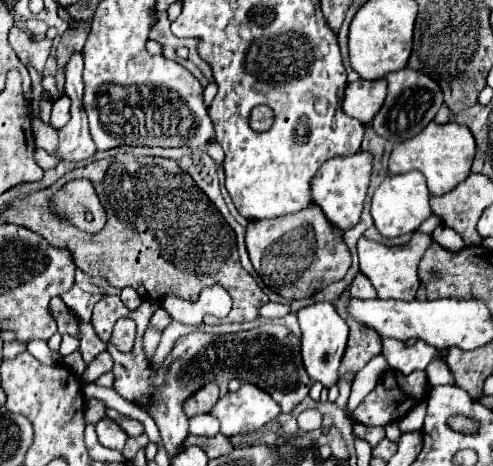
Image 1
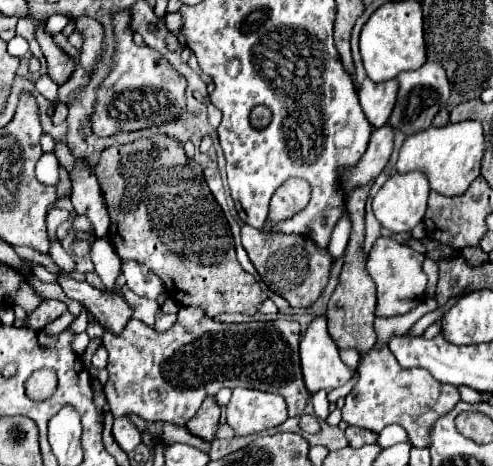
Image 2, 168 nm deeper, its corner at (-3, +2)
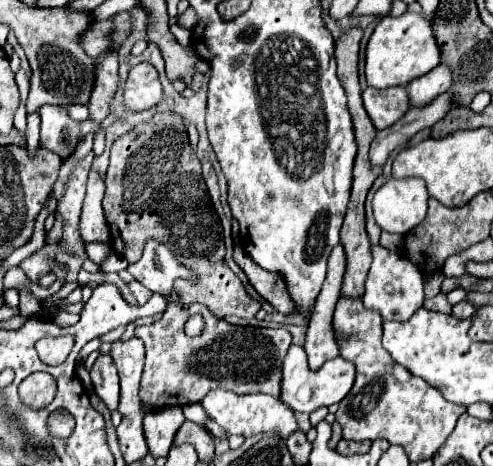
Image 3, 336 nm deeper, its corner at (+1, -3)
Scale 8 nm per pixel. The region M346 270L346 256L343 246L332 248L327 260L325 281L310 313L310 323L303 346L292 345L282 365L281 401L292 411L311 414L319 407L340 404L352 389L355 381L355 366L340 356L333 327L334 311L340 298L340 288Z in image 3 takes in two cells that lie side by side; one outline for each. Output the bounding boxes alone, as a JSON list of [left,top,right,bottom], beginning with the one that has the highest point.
[[303,245,346,370],[281,345,355,414]]

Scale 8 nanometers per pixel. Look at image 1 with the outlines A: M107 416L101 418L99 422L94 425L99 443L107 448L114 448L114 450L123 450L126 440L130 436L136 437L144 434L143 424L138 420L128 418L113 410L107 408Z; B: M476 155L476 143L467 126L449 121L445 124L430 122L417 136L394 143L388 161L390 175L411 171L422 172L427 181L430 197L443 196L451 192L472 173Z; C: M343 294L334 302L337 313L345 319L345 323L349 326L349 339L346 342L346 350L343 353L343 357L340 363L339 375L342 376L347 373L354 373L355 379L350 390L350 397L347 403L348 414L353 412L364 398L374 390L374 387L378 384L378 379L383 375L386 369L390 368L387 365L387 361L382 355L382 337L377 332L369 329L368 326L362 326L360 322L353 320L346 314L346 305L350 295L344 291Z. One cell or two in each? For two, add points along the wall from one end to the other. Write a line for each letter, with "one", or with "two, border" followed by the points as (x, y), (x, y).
A: two, border (106, 417), (108, 416), (116, 421), (129, 436)
B: one
C: two, border (381, 354), (375, 355), (354, 373)

